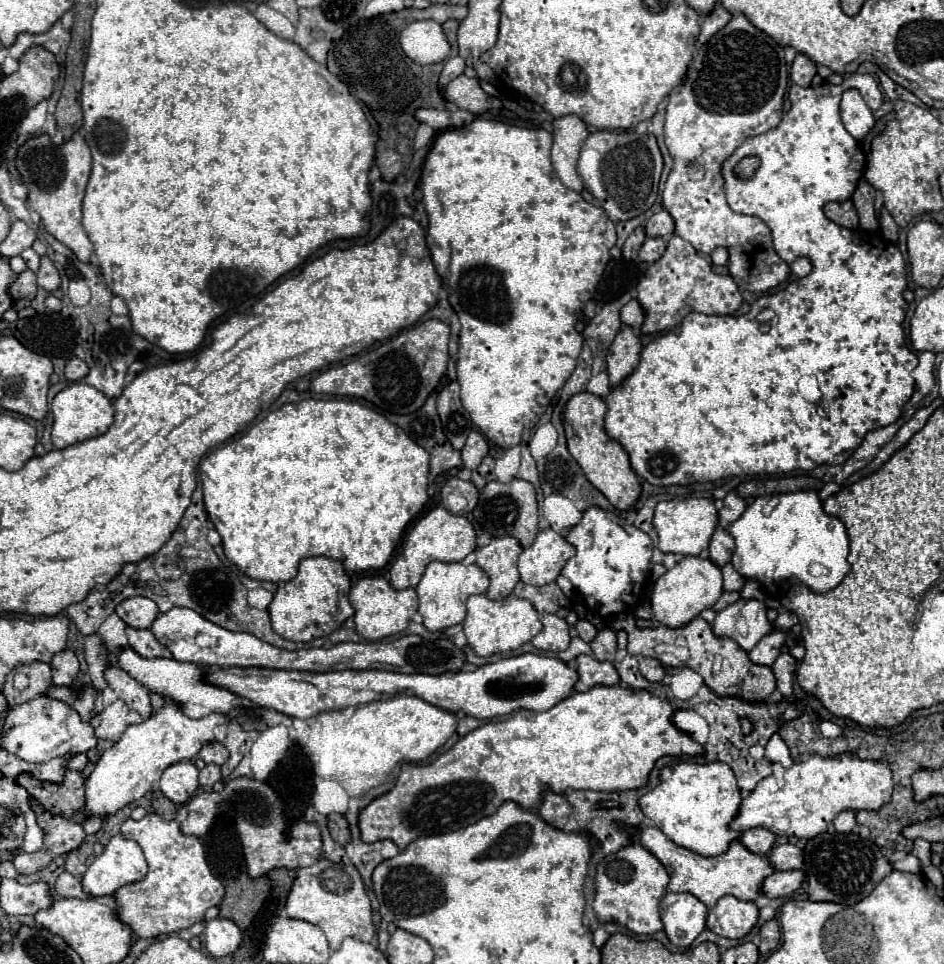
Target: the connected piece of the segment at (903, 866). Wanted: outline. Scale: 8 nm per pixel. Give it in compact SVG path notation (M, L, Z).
M907 854L907 858L903 858L903 860L891 862L891 866L893 866L893 870L901 870L901 872L915 872L915 874L921 872L919 860L913 854Z

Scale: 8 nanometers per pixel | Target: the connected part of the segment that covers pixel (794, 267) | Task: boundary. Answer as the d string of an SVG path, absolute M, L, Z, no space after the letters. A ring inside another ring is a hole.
M801 256L801 258L797 258L793 264L791 264L791 272L795 274L795 276L799 276L799 278L803 278L803 276L807 276L809 272L811 272L811 260L809 258L805 258L805 256Z

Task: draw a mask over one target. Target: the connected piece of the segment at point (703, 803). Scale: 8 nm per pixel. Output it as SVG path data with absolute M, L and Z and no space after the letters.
M723 762L677 764L661 772L661 784L639 798L639 806L649 820L675 844L701 856L721 856L741 832L729 828L741 806L741 790L733 770Z

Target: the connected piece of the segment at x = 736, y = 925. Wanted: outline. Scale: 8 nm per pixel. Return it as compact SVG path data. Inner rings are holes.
M723 896L707 914L707 928L723 938L741 940L747 936L759 918L755 902L745 902L735 896Z

